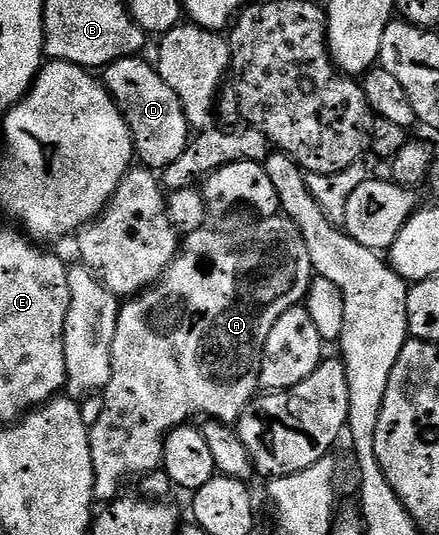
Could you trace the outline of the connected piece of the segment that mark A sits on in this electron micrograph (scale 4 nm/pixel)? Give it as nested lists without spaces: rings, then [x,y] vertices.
[[[279,215],[267,217],[251,225],[254,225],[251,229],[242,229],[239,233],[230,233],[234,231],[213,233],[210,227],[203,227],[197,229],[195,233],[185,234],[180,245],[181,252],[175,257],[173,264],[166,269],[158,284],[129,298],[119,308],[116,339],[112,343],[112,375],[108,384],[106,384],[102,397],[100,419],[96,419],[96,423],[89,426],[92,467],[94,468],[94,496],[99,502],[109,503],[115,500],[123,492],[122,484],[129,477],[142,479],[147,474],[161,470],[163,468],[162,456],[165,453],[166,436],[173,429],[177,429],[179,425],[193,422],[195,420],[193,417],[213,419],[223,423],[237,422],[238,417],[250,406],[250,402],[259,392],[260,367],[262,366],[262,356],[268,335],[272,331],[272,327],[276,327],[280,315],[284,315],[294,305],[301,305],[305,302],[306,293],[309,291],[316,274],[304,235],[294,221],[285,215]]]

